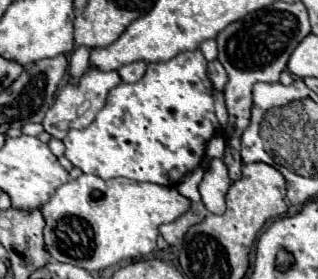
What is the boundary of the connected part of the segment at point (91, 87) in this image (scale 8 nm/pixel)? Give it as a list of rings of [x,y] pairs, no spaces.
[[[90,68],[78,86],[70,86],[66,84],[60,94],[56,96],[56,102],[52,104],[52,108],[46,112],[46,118],[44,118],[44,130],[50,132],[52,136],[56,138],[64,138],[66,136],[66,130],[58,128],[60,122],[68,122],[70,128],[86,128],[90,126],[90,122],[94,120],[96,112],[106,104],[106,96],[108,92],[120,84],[120,76],[118,72],[102,72],[102,70],[96,70],[96,68]]]

